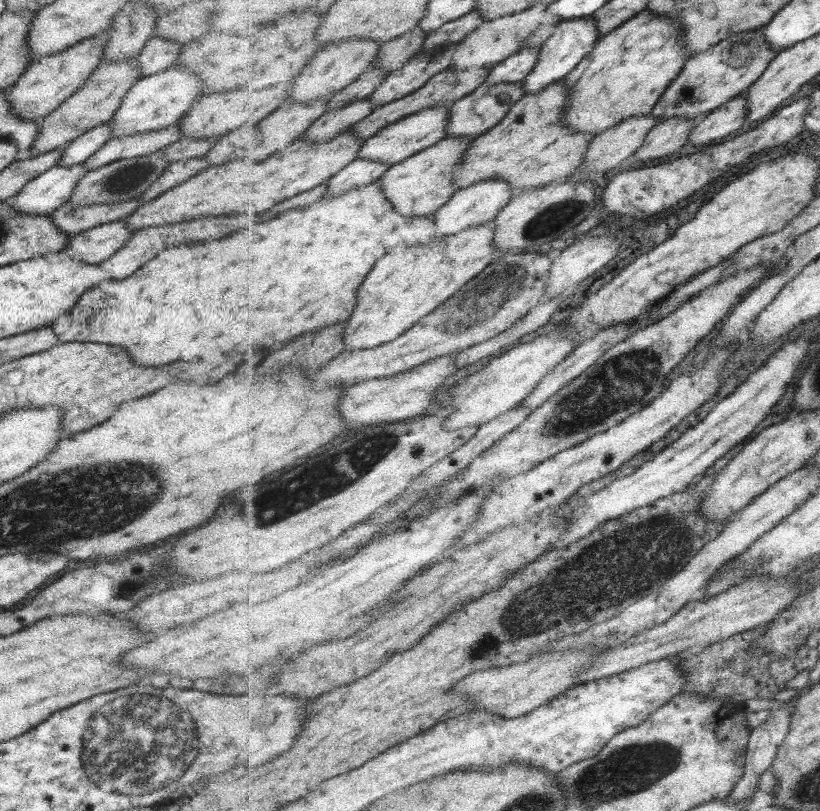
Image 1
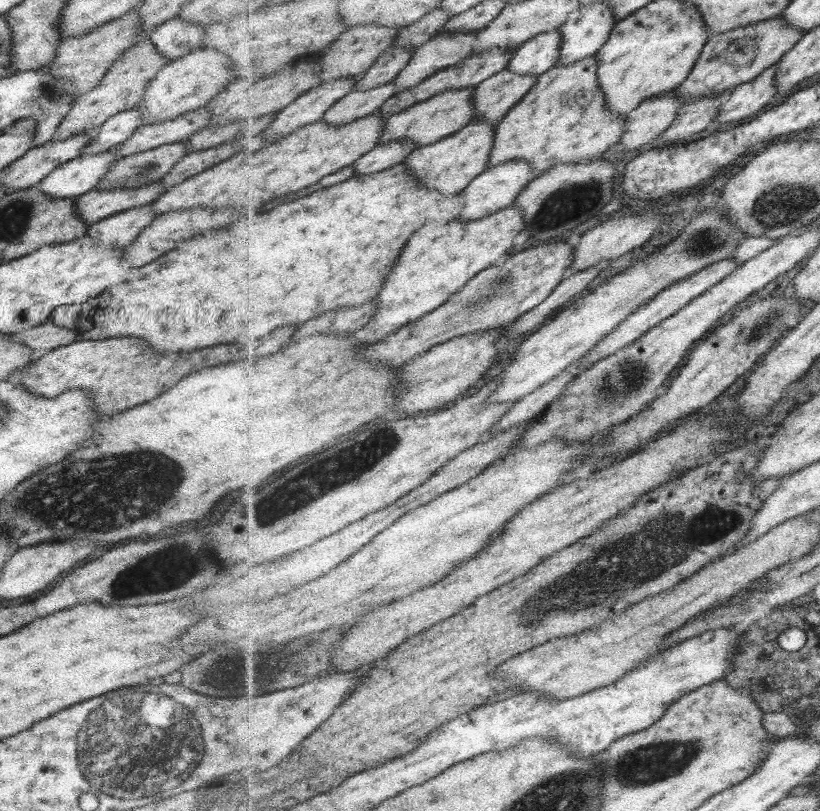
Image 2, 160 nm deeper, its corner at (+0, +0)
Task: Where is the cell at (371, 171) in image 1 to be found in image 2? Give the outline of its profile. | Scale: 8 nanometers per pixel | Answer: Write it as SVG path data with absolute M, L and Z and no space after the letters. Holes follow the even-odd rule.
M403 139L379 143L369 153L354 162L356 175L368 175L401 164L417 147L413 141L404 141Z

